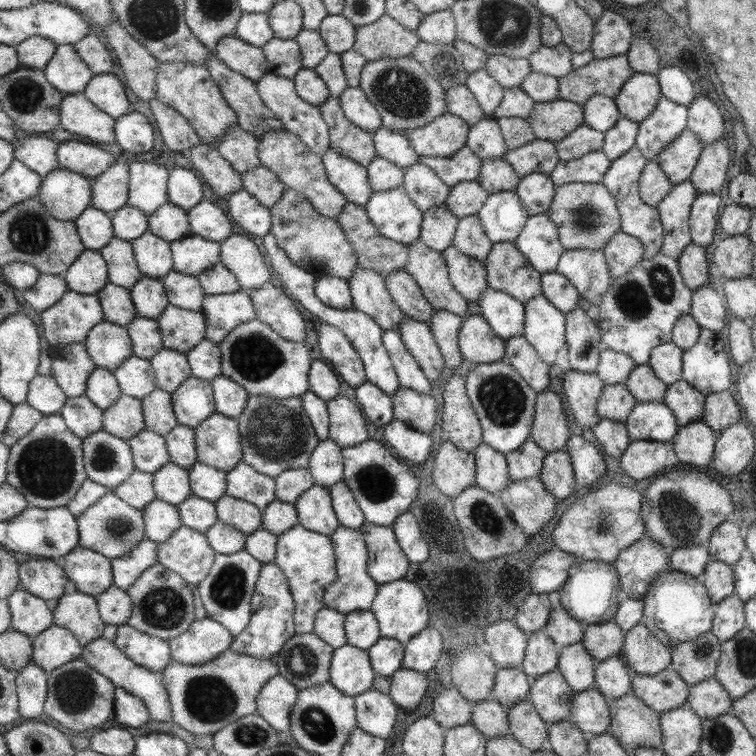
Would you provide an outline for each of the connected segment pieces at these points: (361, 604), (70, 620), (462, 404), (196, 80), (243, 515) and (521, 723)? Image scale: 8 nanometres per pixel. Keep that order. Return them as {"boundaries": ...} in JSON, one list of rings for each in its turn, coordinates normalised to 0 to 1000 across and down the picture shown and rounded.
{"boundaries":[[[[451,694],[439,709],[447,745],[447,766],[431,782],[431,802],[438,806],[464,811],[472,807],[491,807],[503,772],[491,765],[487,754],[489,731],[484,712],[478,701],[464,701]]],[[[107,782],[85,786],[69,800],[71,825],[94,833],[112,856],[138,841],[140,823],[130,806],[130,790]]],[[[597,495],[589,509],[585,537],[585,585],[601,585],[618,598],[640,586],[640,566],[624,536],[615,497]]],[[[212,82],[208,108],[208,130],[231,142],[231,146],[249,156],[269,189],[280,190],[286,183],[299,180],[304,167],[315,164],[310,143],[302,138],[288,108],[284,108],[271,86],[263,87],[253,82]]],[[[298,653],[286,664],[286,668],[288,669],[290,689],[310,696],[325,708],[348,697],[349,676],[337,669],[337,665]]],[[[700,926],[673,938],[676,972],[700,995],[720,991],[718,981],[726,975],[721,955]]]]}

